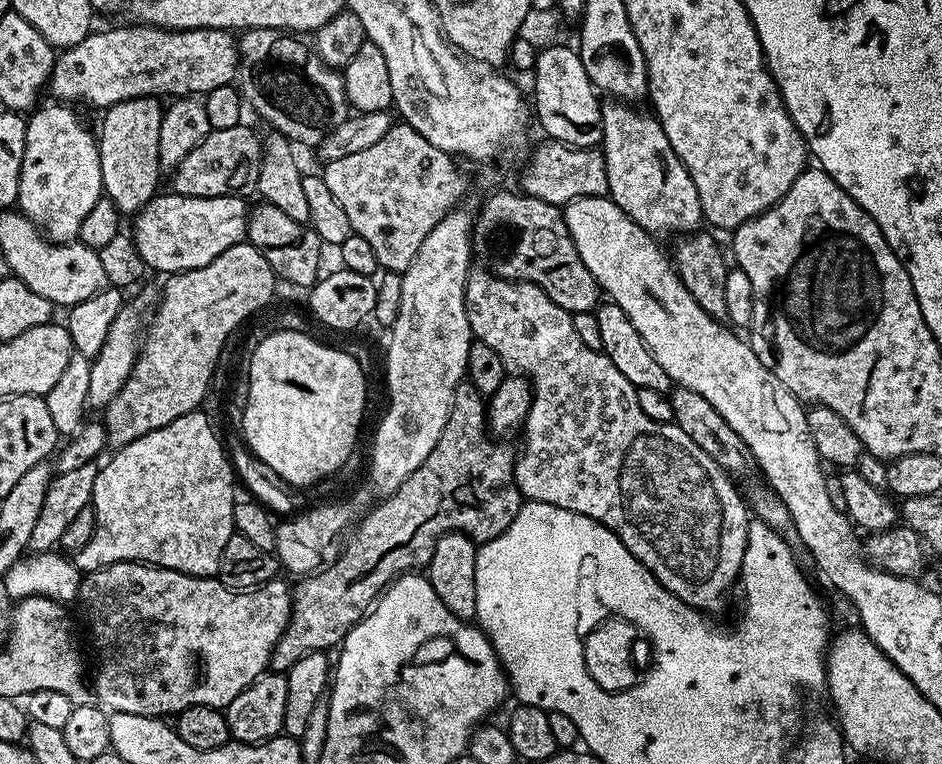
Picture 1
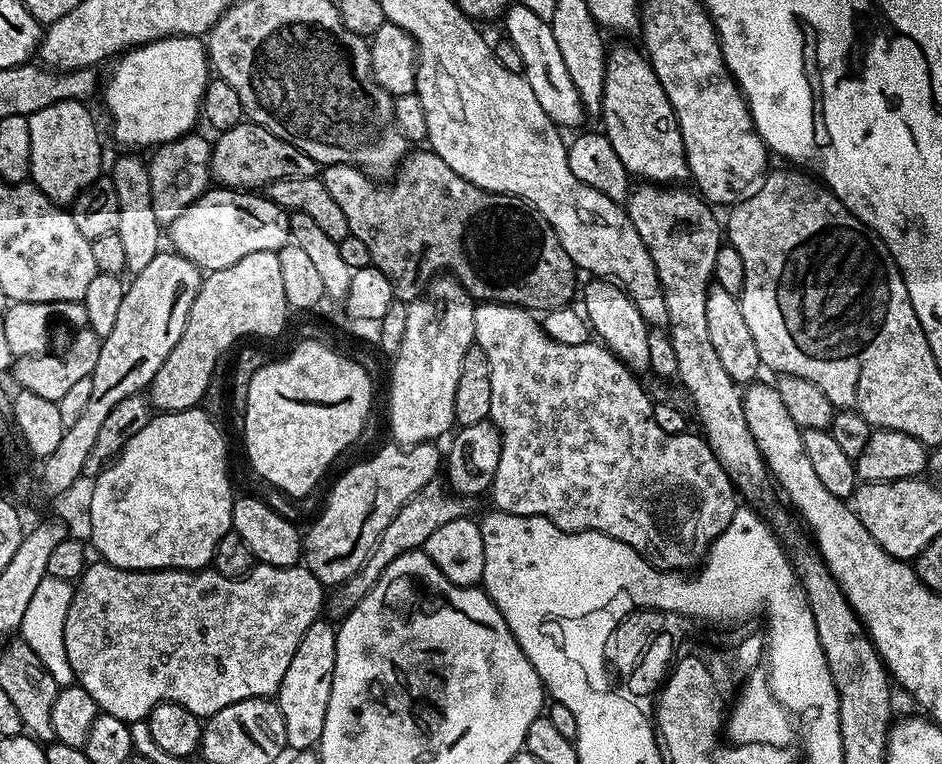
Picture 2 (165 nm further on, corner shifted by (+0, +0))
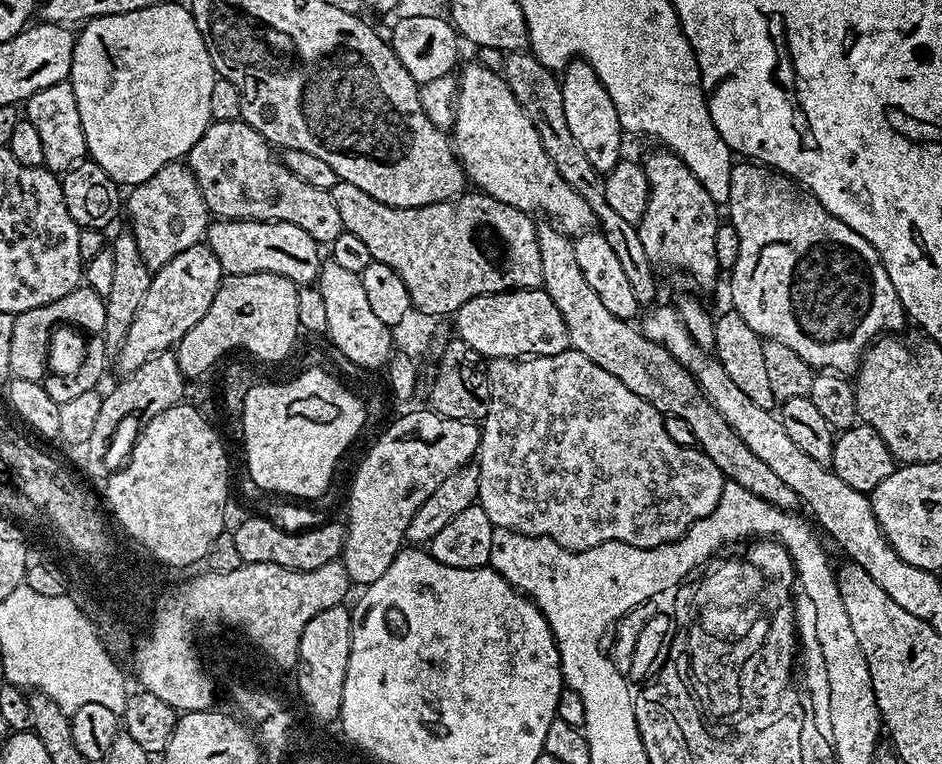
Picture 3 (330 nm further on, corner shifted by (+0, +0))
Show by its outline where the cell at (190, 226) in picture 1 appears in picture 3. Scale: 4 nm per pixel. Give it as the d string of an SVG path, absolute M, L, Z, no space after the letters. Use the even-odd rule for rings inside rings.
M213 219L206 233L208 249L218 258L221 269L229 276L273 272L285 276L297 286L317 283L322 263L321 245L316 243L302 226L272 220Z

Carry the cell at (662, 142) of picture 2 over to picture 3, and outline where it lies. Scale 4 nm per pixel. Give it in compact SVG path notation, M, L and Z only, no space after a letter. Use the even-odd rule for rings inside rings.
M656 150L642 160L650 186L650 202L642 214L638 229L643 249L657 269L673 268L685 272L700 288L708 288L721 271L714 254L714 238L722 217L716 213L718 202L706 194L706 186L674 153Z

